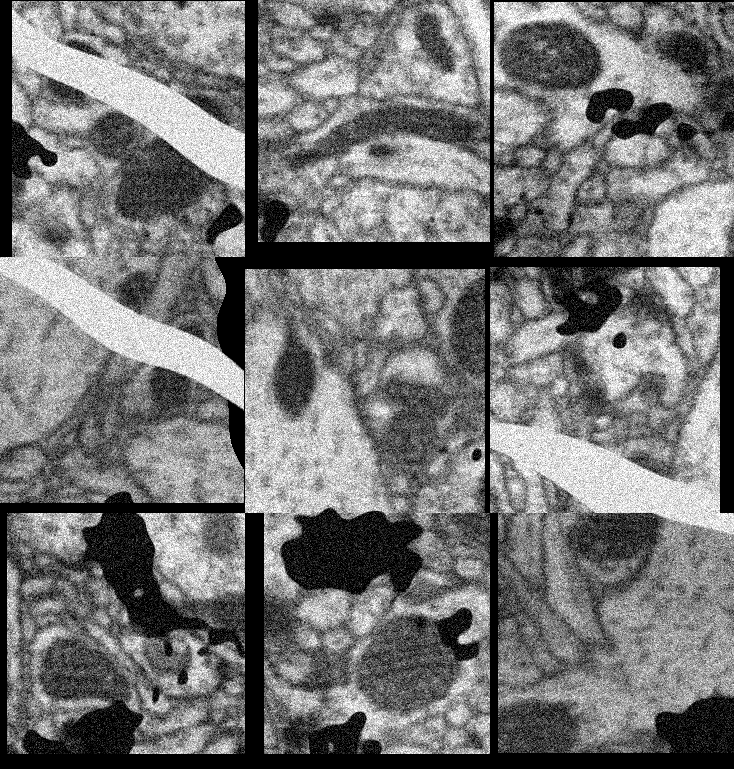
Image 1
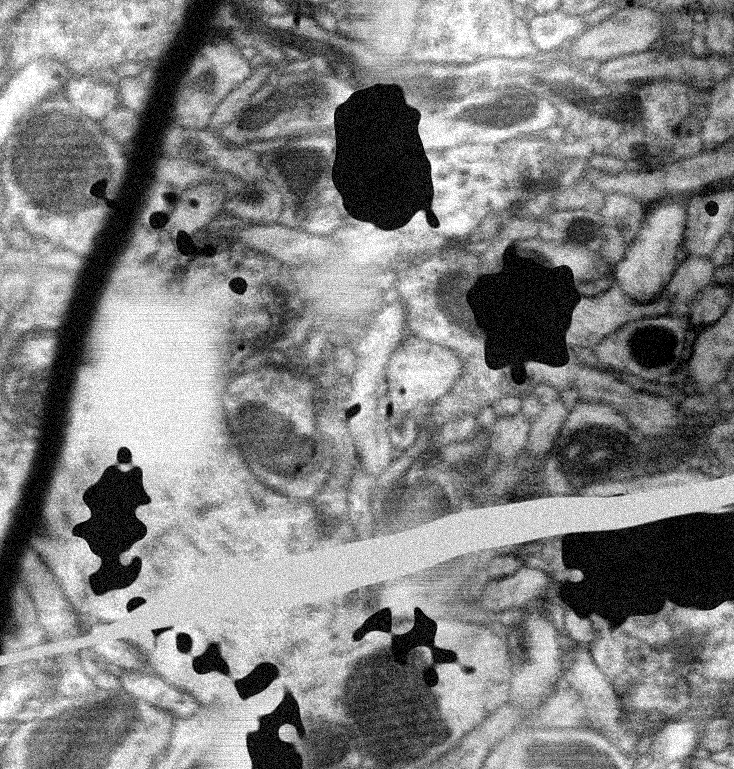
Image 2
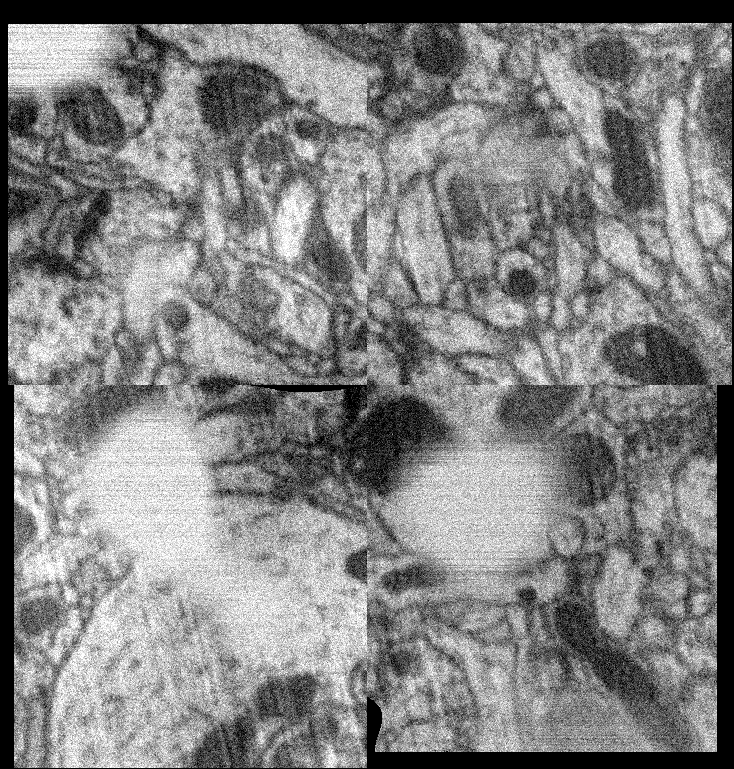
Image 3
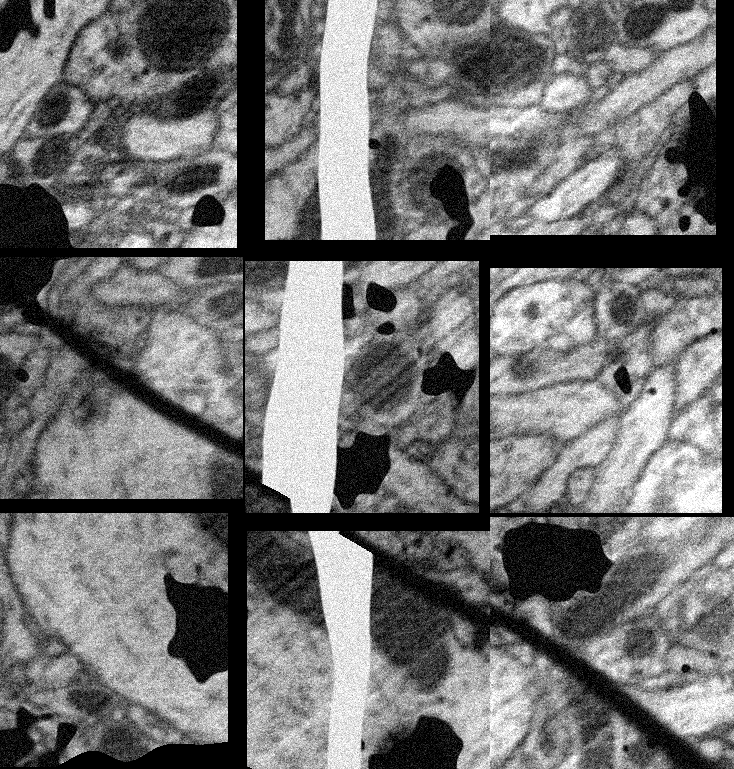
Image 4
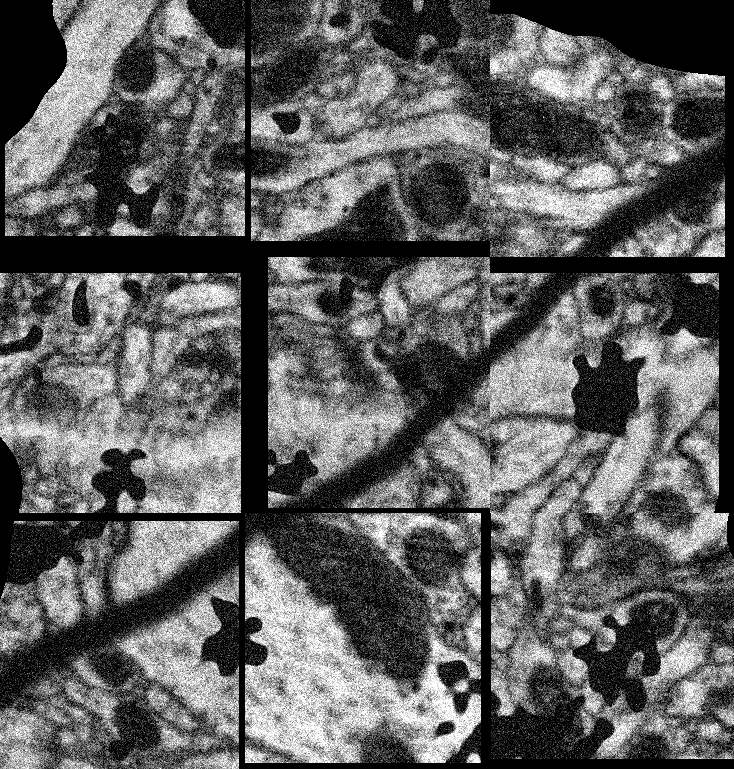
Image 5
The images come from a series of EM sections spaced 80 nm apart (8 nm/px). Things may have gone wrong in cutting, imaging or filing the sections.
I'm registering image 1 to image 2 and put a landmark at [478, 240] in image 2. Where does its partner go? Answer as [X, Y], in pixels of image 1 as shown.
[179, 67]

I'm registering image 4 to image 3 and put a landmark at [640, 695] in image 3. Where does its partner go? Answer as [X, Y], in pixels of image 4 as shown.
[669, 551]

